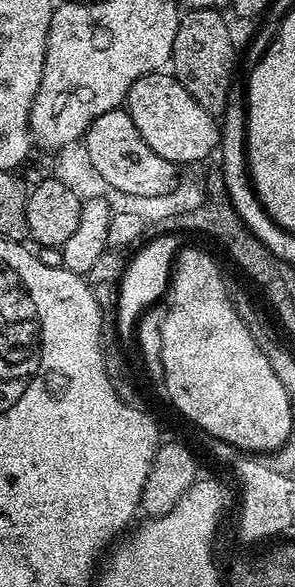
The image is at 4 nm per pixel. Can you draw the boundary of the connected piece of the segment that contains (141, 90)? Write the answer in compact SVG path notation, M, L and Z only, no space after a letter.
M166 71L150 72L137 78L129 90L125 107L133 118L133 126L141 130L141 138L145 138L145 142L154 152L161 154L161 158L176 166L206 161L218 149L220 125L216 117L201 110L193 94L189 94L189 90L185 90L185 86Z

